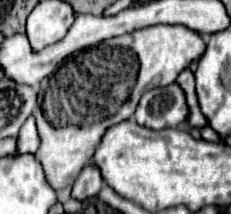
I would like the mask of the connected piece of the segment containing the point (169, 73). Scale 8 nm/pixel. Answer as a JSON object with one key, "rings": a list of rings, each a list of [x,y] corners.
{"rings":[[[155,25],[111,37],[97,47],[75,51],[41,83],[35,109],[41,147],[35,157],[43,163],[53,189],[71,185],[93,159],[101,137],[111,125],[133,117],[139,97],[151,87],[165,87],[177,79],[207,49],[205,39],[183,25]]]}

